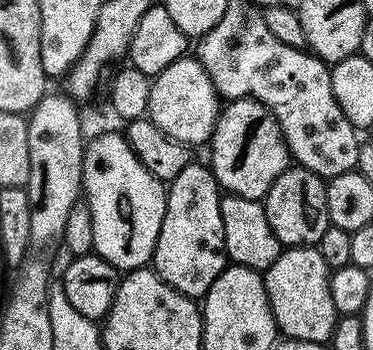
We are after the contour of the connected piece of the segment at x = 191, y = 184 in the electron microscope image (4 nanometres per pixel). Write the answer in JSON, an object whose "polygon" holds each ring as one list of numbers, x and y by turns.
{"polygon":[[192,163,166,186,167,210,157,235,153,268,169,287,192,299,202,298,213,279,229,262,225,251,225,227,221,227,221,190,206,164]]}

